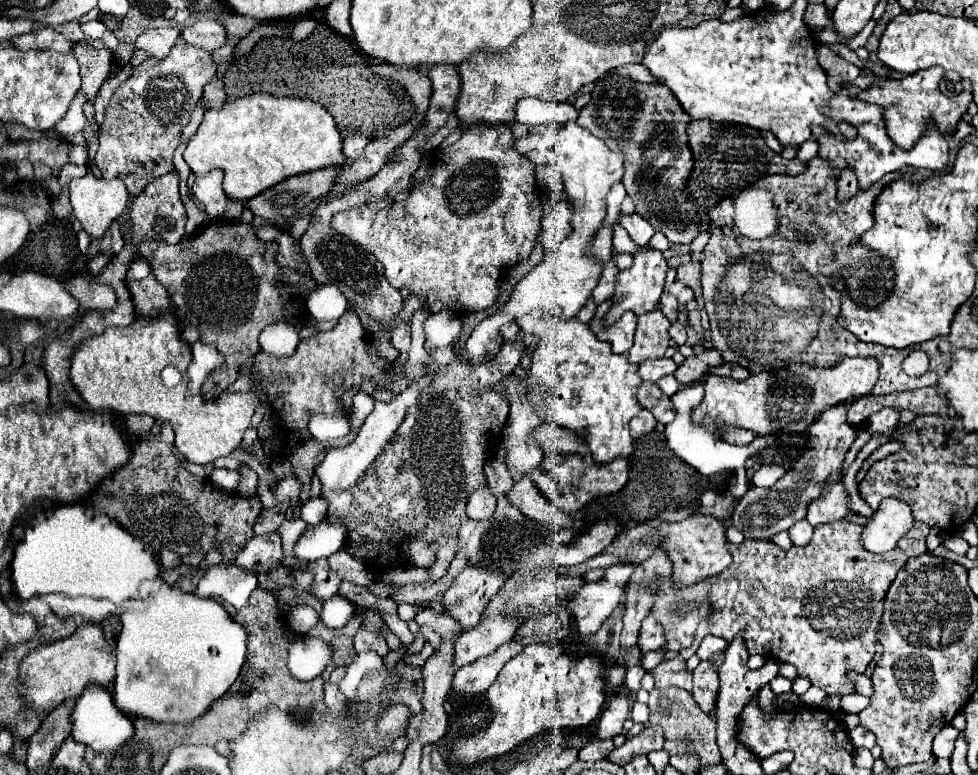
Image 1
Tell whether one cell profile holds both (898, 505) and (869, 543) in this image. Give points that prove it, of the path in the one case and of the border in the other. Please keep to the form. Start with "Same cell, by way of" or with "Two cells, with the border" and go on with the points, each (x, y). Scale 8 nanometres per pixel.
Same cell, by way of (880, 523)

